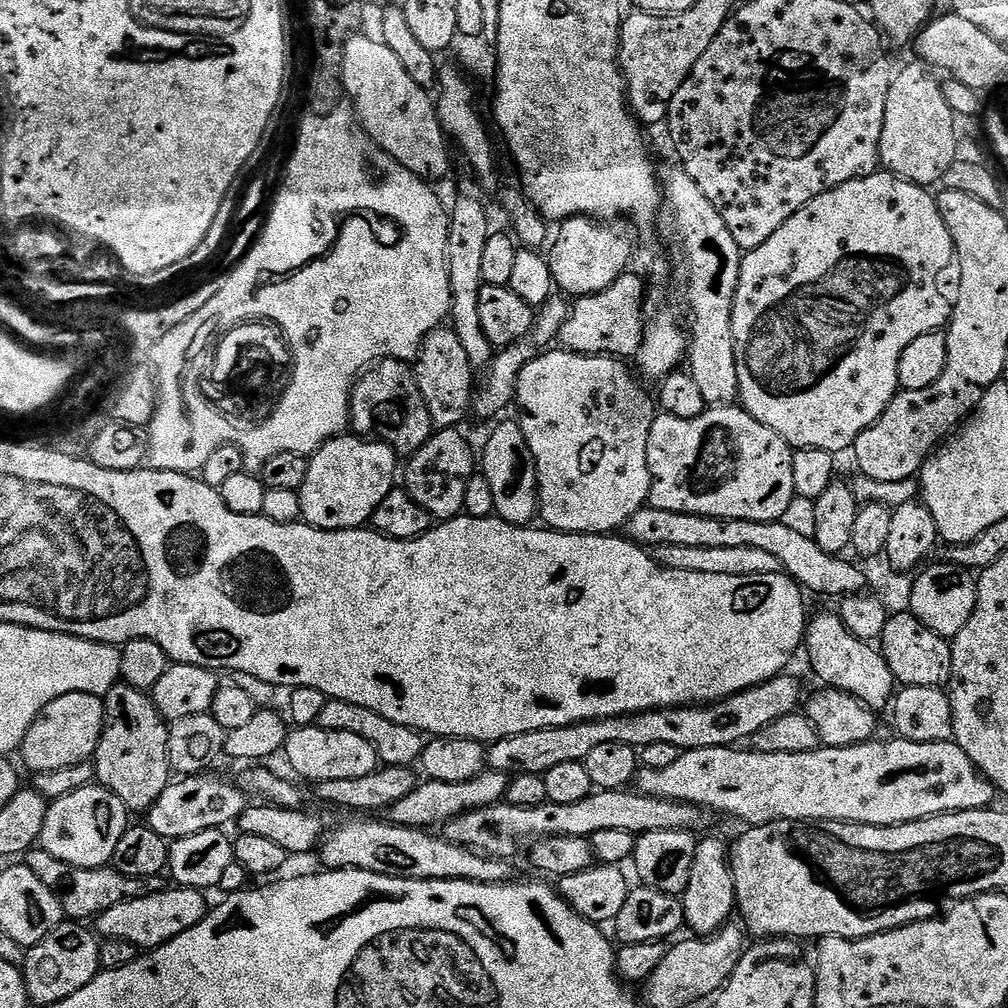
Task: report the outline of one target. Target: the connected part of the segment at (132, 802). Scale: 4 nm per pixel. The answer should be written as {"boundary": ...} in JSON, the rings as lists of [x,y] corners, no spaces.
{"boundary":[[[117,682],[104,702],[104,733],[96,747],[94,763],[99,787],[110,790],[128,807],[129,813],[147,813],[158,794],[170,783],[168,763],[169,721],[156,709],[148,692]]]}

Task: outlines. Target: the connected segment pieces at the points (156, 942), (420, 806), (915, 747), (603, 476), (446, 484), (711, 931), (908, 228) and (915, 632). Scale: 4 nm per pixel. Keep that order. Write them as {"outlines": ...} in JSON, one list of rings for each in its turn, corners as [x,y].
{"outlines":[[[[168,886],[158,894],[110,906],[110,910],[95,917],[94,928],[104,940],[130,942],[137,950],[160,948],[166,942],[178,938],[178,934],[186,934],[186,930],[198,926],[198,922],[204,920],[210,911],[210,904],[204,901],[204,896],[205,893],[198,888]]],[[[491,770],[481,772],[470,782],[438,782],[425,779],[417,783],[416,788],[410,790],[410,794],[406,794],[406,798],[402,798],[400,802],[394,802],[390,809],[391,823],[403,828],[435,829],[435,824],[443,826],[455,816],[501,803],[508,795],[509,779],[505,772]]],[[[873,738],[866,744],[850,746],[849,748],[826,748],[821,746],[813,752],[799,752],[798,754],[786,754],[785,752],[770,754],[769,752],[758,752],[755,750],[743,752],[745,749],[740,746],[733,746],[731,748],[719,748],[718,746],[689,748],[681,751],[678,762],[666,766],[663,770],[650,770],[649,768],[641,767],[636,773],[634,788],[635,791],[641,792],[642,795],[649,796],[650,798],[693,804],[712,814],[715,814],[715,812],[725,812],[728,816],[737,816],[738,819],[745,820],[745,825],[748,826],[769,824],[775,820],[807,820],[809,822],[818,820],[843,820],[849,824],[873,824],[879,828],[893,828],[896,824],[909,824],[915,820],[925,820],[931,816],[942,816],[945,812],[965,812],[966,810],[974,810],[975,808],[993,807],[994,802],[992,802],[992,799],[998,796],[997,789],[985,776],[981,776],[976,771],[976,767],[970,762],[968,755],[956,743],[943,740],[942,742],[923,744],[922,742],[910,742],[909,740],[901,740],[899,738],[891,739],[880,741],[880,738]]],[[[567,350],[545,351],[531,360],[520,372],[516,383],[515,407],[520,407],[518,423],[526,442],[530,446],[530,454],[534,454],[536,463],[536,489],[540,506],[538,516],[551,531],[554,532],[581,532],[582,534],[612,534],[623,529],[629,518],[638,509],[648,504],[648,495],[652,489],[652,475],[648,465],[648,443],[650,442],[650,426],[658,415],[658,404],[655,399],[648,397],[648,392],[632,377],[632,372],[627,368],[623,359],[614,356],[583,356],[577,352]]],[[[441,428],[433,431],[432,436],[422,446],[422,450],[418,450],[414,455],[407,457],[405,466],[402,468],[402,487],[405,492],[410,494],[410,498],[414,502],[418,502],[418,506],[422,506],[422,510],[429,512],[433,521],[443,522],[452,520],[455,516],[464,512],[464,503],[466,502],[466,486],[470,482],[470,478],[477,475],[478,472],[478,456],[472,453],[472,448],[468,445],[468,440],[463,436],[460,428]]],[[[708,836],[696,845],[694,866],[690,870],[690,882],[682,894],[684,923],[700,938],[715,935],[733,919],[737,911],[734,878],[730,867],[730,848],[716,836]]],[[[877,170],[870,176],[865,176],[863,180],[851,180],[842,186],[838,186],[829,192],[818,194],[818,198],[814,198],[810,202],[806,202],[806,206],[802,206],[802,210],[798,210],[798,214],[794,214],[794,218],[786,218],[786,222],[782,222],[782,226],[778,226],[778,230],[774,230],[774,234],[770,234],[770,238],[766,238],[766,242],[762,242],[762,246],[758,246],[754,250],[743,253],[740,261],[740,277],[738,278],[738,290],[734,298],[734,314],[732,315],[732,329],[734,330],[734,350],[738,358],[738,386],[740,387],[739,403],[744,411],[749,412],[755,420],[762,422],[762,426],[770,426],[770,430],[774,430],[774,434],[778,434],[787,444],[791,444],[793,449],[797,448],[817,448],[818,450],[826,450],[833,454],[841,454],[853,447],[862,433],[872,424],[880,421],[880,416],[888,409],[888,403],[894,399],[900,383],[898,382],[898,362],[902,362],[902,350],[906,350],[906,346],[910,346],[910,342],[914,342],[914,338],[922,338],[922,334],[930,334],[931,332],[941,331],[952,319],[952,304],[944,297],[944,292],[940,289],[940,275],[951,265],[954,260],[954,249],[952,247],[952,235],[950,230],[946,230],[946,222],[942,222],[942,214],[936,205],[936,196],[933,195],[927,187],[911,184],[910,181],[904,180],[901,176],[893,176],[887,170]]],[[[903,610],[889,615],[886,630],[878,641],[878,647],[883,652],[890,670],[894,674],[897,685],[930,686],[931,688],[947,689],[952,681],[952,646],[945,637],[934,634],[911,611]]]]}

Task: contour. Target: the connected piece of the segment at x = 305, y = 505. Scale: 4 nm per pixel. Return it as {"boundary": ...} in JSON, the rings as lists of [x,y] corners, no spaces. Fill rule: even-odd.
{"boundary":[[[341,434],[327,440],[312,453],[306,470],[306,482],[299,490],[303,523],[327,532],[363,528],[386,494],[398,484],[398,457],[388,444],[375,438]]]}

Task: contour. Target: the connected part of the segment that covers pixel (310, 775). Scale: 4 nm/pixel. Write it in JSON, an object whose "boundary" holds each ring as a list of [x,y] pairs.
{"boundary":[[[319,726],[293,727],[282,749],[282,756],[288,759],[289,766],[302,779],[313,782],[330,782],[338,778],[363,778],[366,774],[375,772],[378,767],[374,746],[370,746],[366,738],[358,738],[358,734],[326,730]]]}

